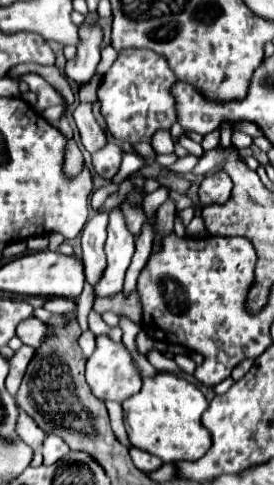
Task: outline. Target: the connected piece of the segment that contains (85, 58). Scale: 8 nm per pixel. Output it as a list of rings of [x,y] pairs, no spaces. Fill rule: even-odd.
[[[91,25],[91,27],[81,27],[79,35],[81,35],[81,43],[77,45],[79,51],[75,59],[67,61],[65,77],[75,83],[85,83],[95,75],[103,33],[97,25]]]

